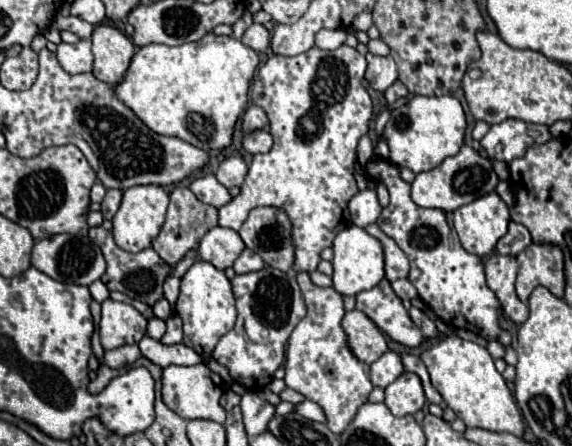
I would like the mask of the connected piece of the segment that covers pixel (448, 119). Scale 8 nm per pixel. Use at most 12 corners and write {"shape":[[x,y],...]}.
{"shape":[[412,96],[384,128],[390,160],[434,170],[464,144],[456,96]]}

